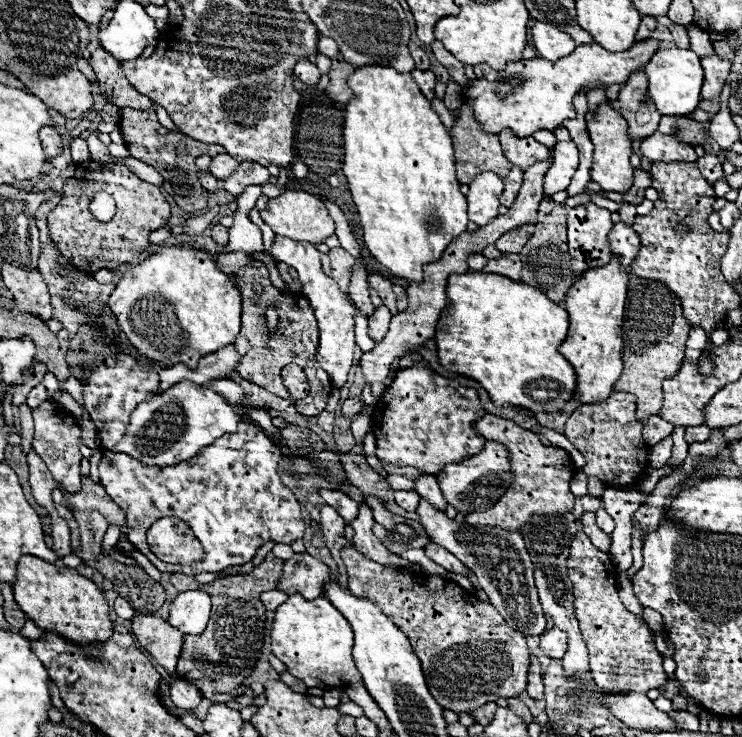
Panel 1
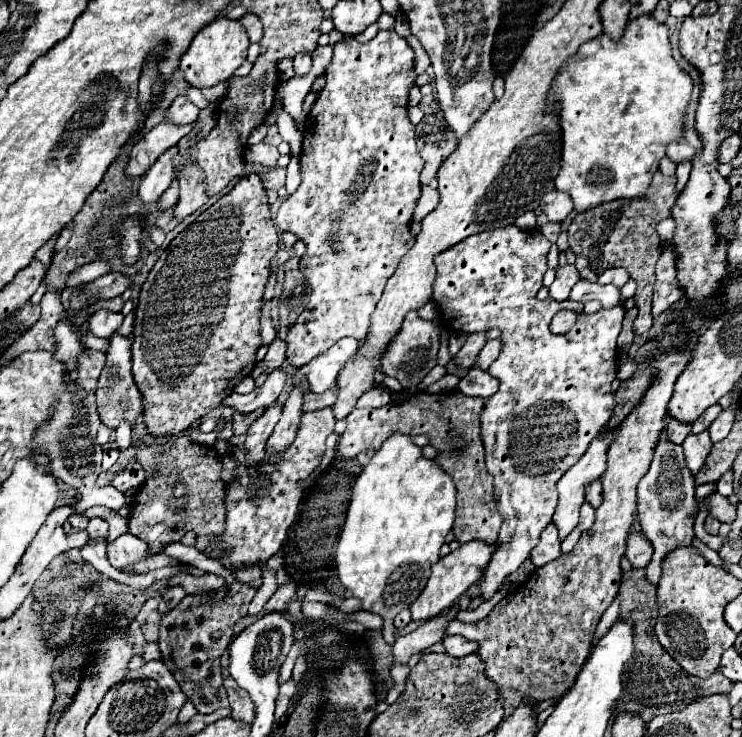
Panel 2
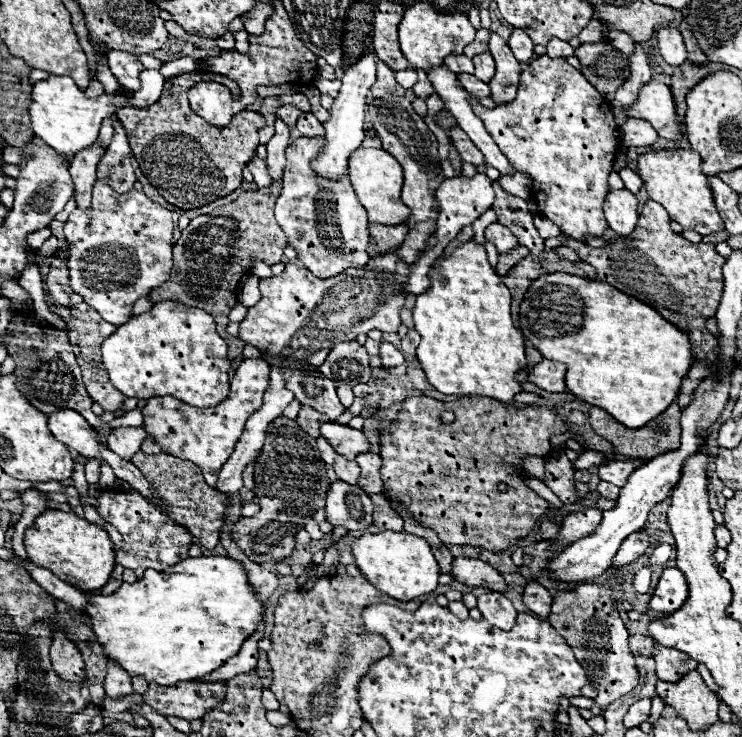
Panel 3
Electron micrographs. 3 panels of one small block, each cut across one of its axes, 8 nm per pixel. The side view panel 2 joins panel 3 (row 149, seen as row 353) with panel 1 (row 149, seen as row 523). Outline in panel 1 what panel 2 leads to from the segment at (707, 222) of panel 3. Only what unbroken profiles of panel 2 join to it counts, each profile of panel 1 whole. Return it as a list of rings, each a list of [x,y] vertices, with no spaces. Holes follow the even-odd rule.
[[[606,102],[600,104],[596,112],[588,112],[586,122],[590,140],[594,144],[594,164],[590,170],[592,180],[598,182],[606,192],[628,192],[634,182],[634,168],[630,164],[632,140],[628,136],[628,122],[620,116],[620,112],[610,108]]]

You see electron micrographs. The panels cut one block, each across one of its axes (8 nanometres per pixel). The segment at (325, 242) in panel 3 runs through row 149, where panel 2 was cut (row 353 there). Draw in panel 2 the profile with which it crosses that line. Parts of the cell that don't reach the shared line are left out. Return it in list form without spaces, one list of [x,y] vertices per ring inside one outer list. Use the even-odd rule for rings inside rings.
[[[380,30],[370,42],[358,42],[354,38],[342,40],[340,44],[336,44],[334,48],[334,56],[332,62],[326,68],[326,86],[322,88],[322,92],[318,94],[308,118],[306,118],[306,126],[304,126],[304,144],[302,144],[302,156],[300,156],[300,172],[302,172],[302,184],[298,186],[298,190],[280,206],[278,214],[276,214],[276,226],[282,228],[284,232],[292,232],[298,236],[298,240],[306,242],[306,252],[300,258],[300,270],[302,274],[308,278],[312,294],[310,294],[310,302],[304,308],[304,312],[298,316],[296,324],[290,328],[290,334],[286,338],[288,342],[288,360],[292,366],[304,366],[308,364],[314,356],[324,354],[336,340],[344,338],[344,336],[352,336],[356,340],[364,340],[370,328],[370,318],[372,312],[376,310],[376,304],[384,292],[384,286],[388,282],[388,278],[392,276],[392,272],[396,270],[400,258],[412,248],[414,244],[414,236],[410,236],[410,218],[416,206],[416,200],[420,198],[420,172],[424,166],[424,160],[420,156],[420,152],[416,150],[416,140],[414,140],[414,126],[408,120],[408,88],[414,82],[414,50],[410,48],[410,44],[400,38],[394,30],[386,32]]]

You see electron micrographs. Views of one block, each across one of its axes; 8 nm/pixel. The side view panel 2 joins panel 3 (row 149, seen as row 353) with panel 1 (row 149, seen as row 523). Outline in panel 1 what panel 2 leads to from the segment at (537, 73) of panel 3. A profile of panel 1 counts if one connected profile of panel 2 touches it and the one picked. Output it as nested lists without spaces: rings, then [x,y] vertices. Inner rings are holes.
[[[510,128],[500,132],[500,144],[502,144],[504,156],[512,164],[520,166],[522,170],[526,170],[528,166],[532,166],[536,162],[542,162],[542,160],[548,160],[550,158],[548,146],[536,142],[532,136],[518,138]]]

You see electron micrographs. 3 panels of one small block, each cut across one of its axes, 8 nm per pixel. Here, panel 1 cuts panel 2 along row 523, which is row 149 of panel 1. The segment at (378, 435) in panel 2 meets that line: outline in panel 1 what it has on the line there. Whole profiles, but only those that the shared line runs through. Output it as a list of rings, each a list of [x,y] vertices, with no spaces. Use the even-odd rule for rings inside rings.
[[[462,102],[460,114],[454,120],[454,126],[450,128],[450,136],[452,136],[454,152],[456,152],[456,176],[458,176],[458,180],[462,184],[468,184],[468,182],[472,182],[482,172],[494,172],[504,182],[504,192],[500,196],[502,206],[506,206],[506,208],[512,206],[512,202],[516,200],[516,194],[518,194],[518,190],[522,186],[522,170],[518,166],[512,166],[504,158],[500,142],[498,142],[498,136],[484,132],[480,122],[474,118],[474,110],[472,110],[472,106],[468,106],[468,102]]]

